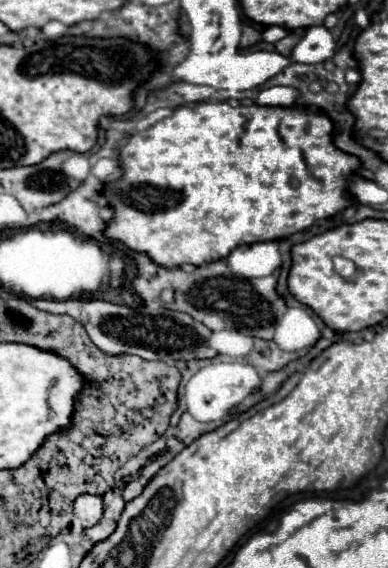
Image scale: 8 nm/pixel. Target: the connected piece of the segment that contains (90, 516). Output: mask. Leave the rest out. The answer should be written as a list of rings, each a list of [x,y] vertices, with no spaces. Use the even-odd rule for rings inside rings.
[[[80,495],[74,501],[74,517],[78,519],[78,523],[84,529],[98,525],[100,519],[102,519],[102,513],[104,513],[104,505],[102,505],[102,499],[100,497]]]

